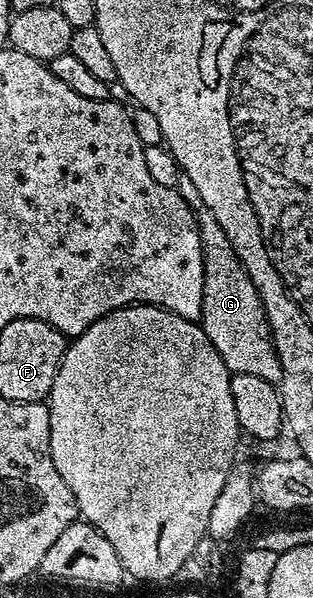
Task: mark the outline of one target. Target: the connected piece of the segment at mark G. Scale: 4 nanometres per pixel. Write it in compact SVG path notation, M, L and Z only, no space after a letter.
M204 208L198 209L196 215L201 244L205 248L203 308L199 324L203 332L207 332L207 340L211 340L220 365L225 366L230 375L247 373L274 384L280 383L281 365L275 352L273 333L265 315L263 300L230 246L223 228L219 228L215 216L211 216L211 212Z

